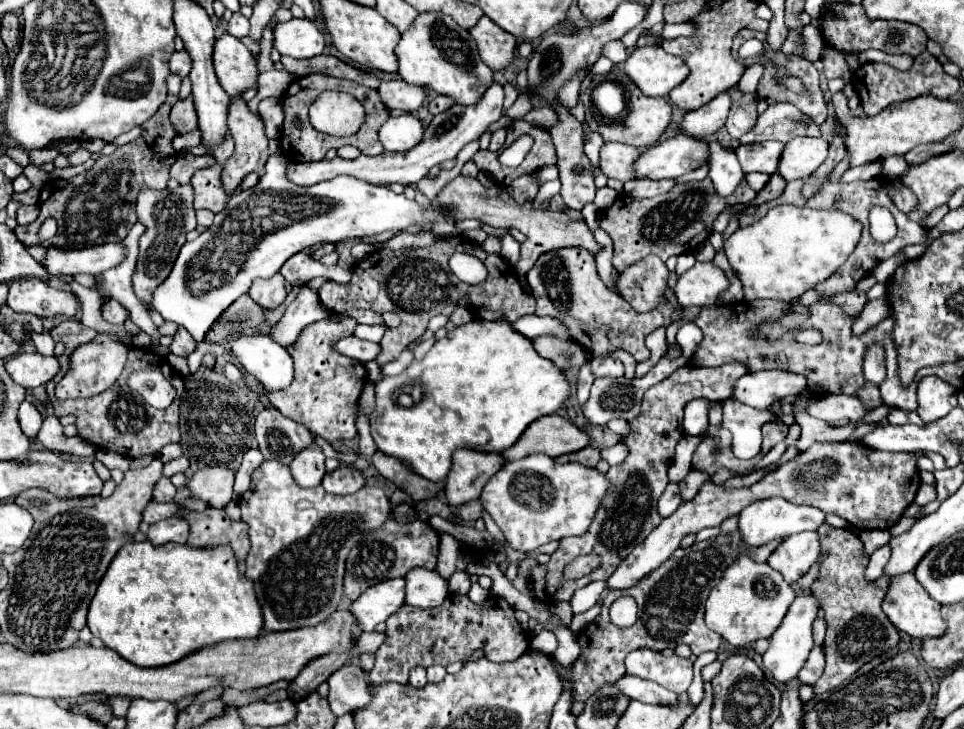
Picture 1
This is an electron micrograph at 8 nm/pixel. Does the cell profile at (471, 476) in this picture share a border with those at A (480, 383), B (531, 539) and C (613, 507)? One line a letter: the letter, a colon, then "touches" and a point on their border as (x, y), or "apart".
A: touches (468, 448)
B: touches (489, 479)
C: apart

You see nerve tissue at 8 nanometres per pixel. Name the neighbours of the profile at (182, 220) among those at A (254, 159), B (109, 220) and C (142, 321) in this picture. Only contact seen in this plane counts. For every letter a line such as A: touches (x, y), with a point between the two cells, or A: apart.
A: apart
B: touches (137, 197)
C: touches (135, 264)

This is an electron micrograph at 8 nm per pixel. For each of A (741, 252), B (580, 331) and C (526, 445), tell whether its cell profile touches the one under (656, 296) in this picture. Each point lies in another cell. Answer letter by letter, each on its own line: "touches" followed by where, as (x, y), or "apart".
A: apart
B: touches (633, 307)
C: apart

